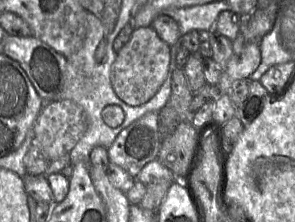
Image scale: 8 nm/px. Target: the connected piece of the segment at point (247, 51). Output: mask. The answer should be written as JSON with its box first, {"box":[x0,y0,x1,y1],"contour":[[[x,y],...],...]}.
{"box":[218,34,261,95],"contour":[[[242,34],[233,41],[233,54],[221,74],[218,88],[220,95],[227,93],[231,85],[240,79],[246,79],[258,68],[261,61],[259,43],[247,42]]]}

